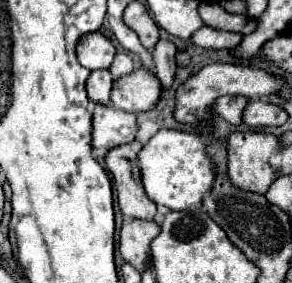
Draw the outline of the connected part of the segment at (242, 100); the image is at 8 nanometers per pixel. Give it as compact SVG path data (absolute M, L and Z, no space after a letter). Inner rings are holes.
M220 97L212 111L216 115L220 115L222 119L226 119L232 125L240 125L242 123L242 109L246 109L246 103L250 103L248 97Z

